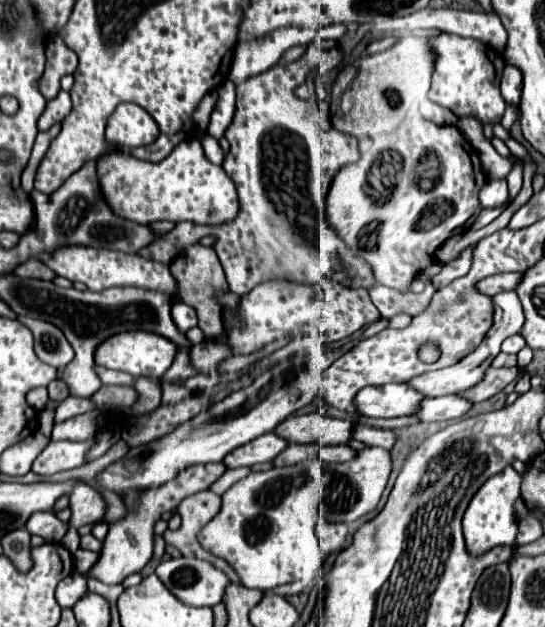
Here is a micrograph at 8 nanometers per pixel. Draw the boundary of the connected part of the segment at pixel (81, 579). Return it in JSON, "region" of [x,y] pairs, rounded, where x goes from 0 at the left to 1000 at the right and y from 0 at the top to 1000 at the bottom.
{"region":[[[136,911],[128,920],[110,927],[110,933],[103,939],[103,955],[106,955],[110,968],[136,968],[158,946],[161,946],[158,920]]]}

